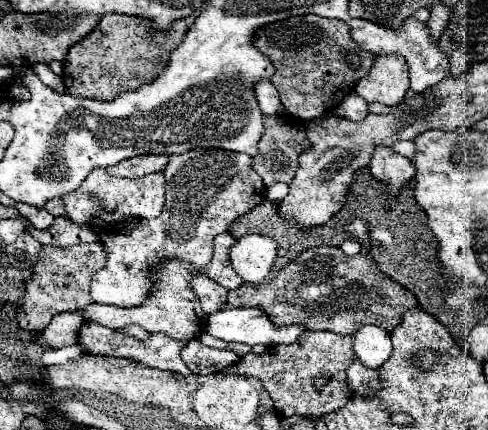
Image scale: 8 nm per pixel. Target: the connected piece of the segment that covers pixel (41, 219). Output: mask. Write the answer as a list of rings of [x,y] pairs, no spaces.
[[[16,204],[20,216],[24,216],[34,228],[44,230],[54,222],[54,216],[50,212],[46,212],[44,208],[32,208],[30,204]]]

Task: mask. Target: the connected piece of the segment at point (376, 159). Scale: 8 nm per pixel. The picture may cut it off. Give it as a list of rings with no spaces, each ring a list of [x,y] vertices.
[[[384,146],[374,150],[374,156],[372,156],[368,168],[370,168],[372,178],[384,180],[386,190],[392,196],[396,196],[414,176],[414,166],[412,166],[410,158],[400,156],[392,148],[384,148]]]

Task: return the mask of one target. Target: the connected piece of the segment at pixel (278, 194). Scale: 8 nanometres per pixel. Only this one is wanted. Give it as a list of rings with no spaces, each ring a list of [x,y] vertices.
[[[274,184],[266,190],[266,198],[272,202],[280,202],[284,196],[288,194],[288,186],[286,184]]]

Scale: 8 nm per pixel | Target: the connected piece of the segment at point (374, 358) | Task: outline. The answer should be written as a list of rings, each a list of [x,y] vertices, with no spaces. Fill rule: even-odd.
[[[362,326],[354,336],[356,358],[366,368],[380,368],[392,352],[390,334],[382,332],[380,326]]]

